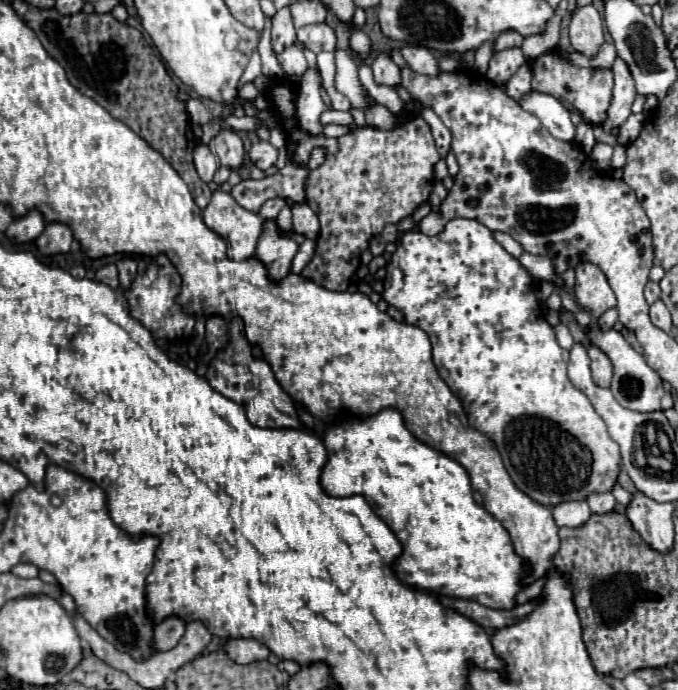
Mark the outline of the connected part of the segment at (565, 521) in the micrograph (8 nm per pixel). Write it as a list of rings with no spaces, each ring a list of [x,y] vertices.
[[[564,501],[552,507],[552,517],[558,527],[580,527],[590,517],[586,501]]]

